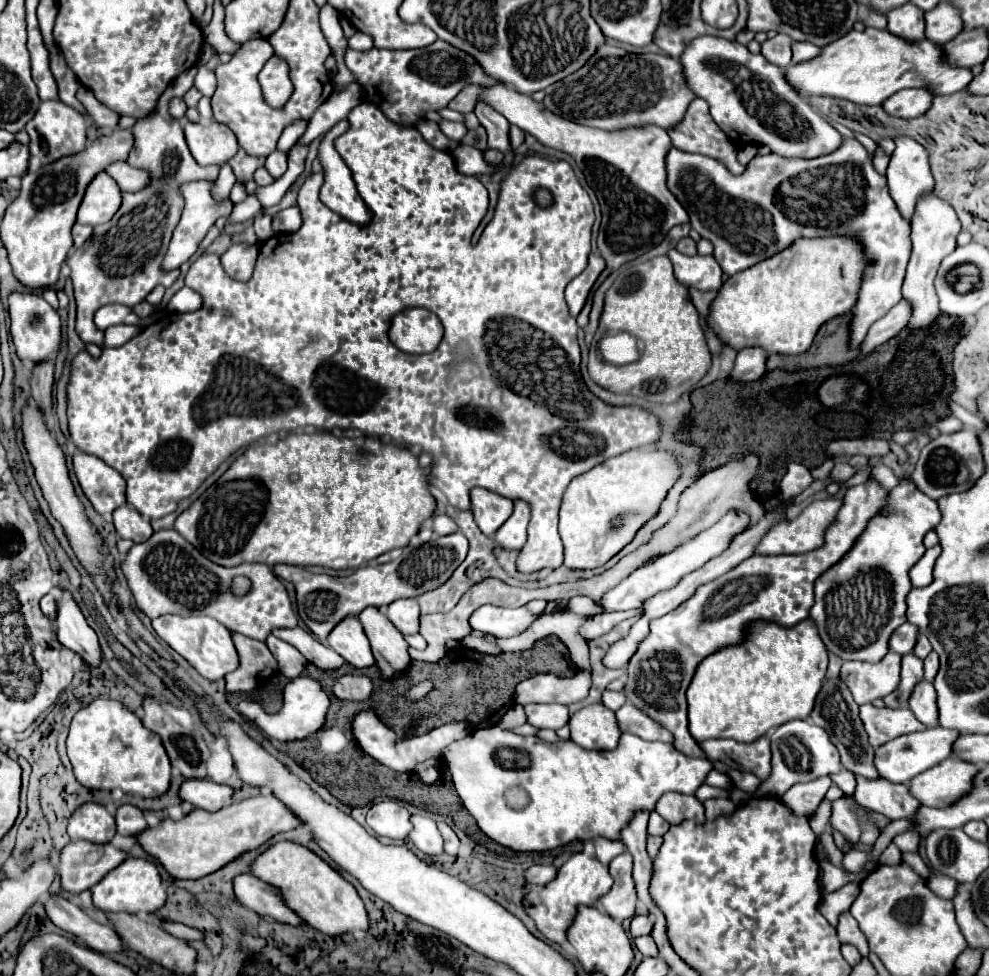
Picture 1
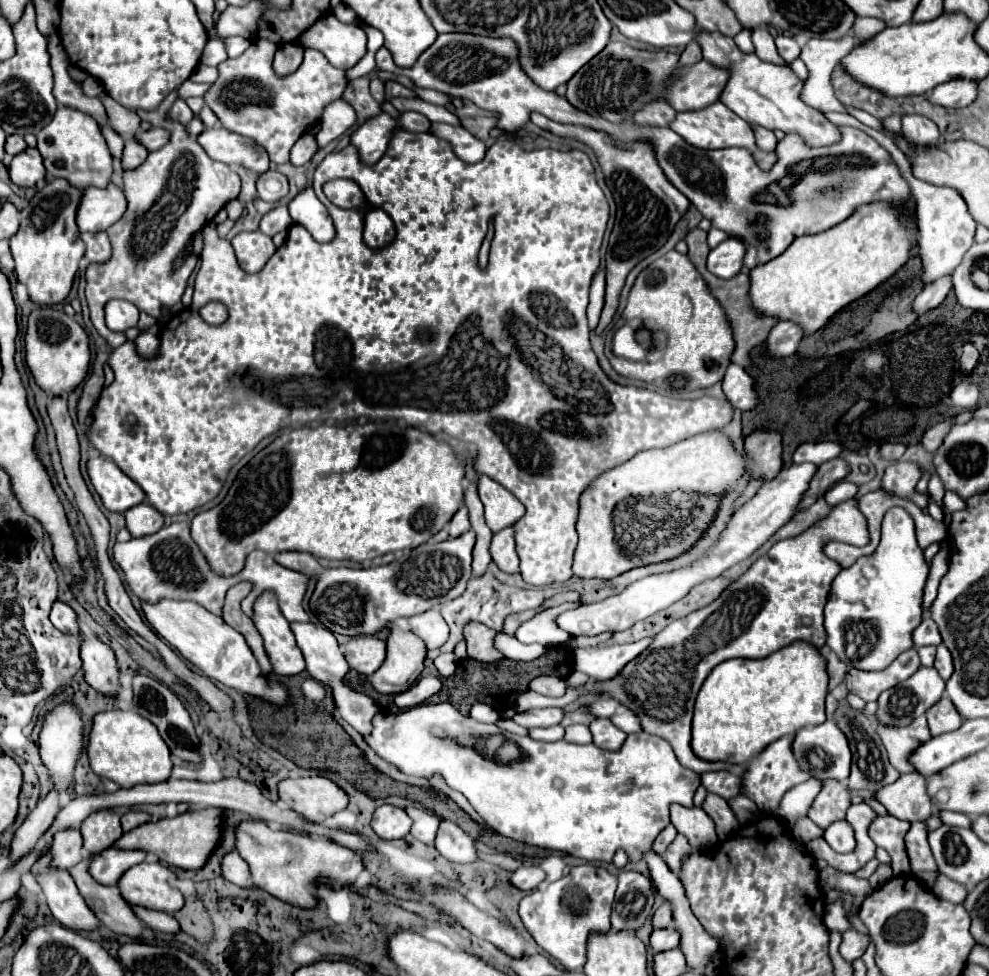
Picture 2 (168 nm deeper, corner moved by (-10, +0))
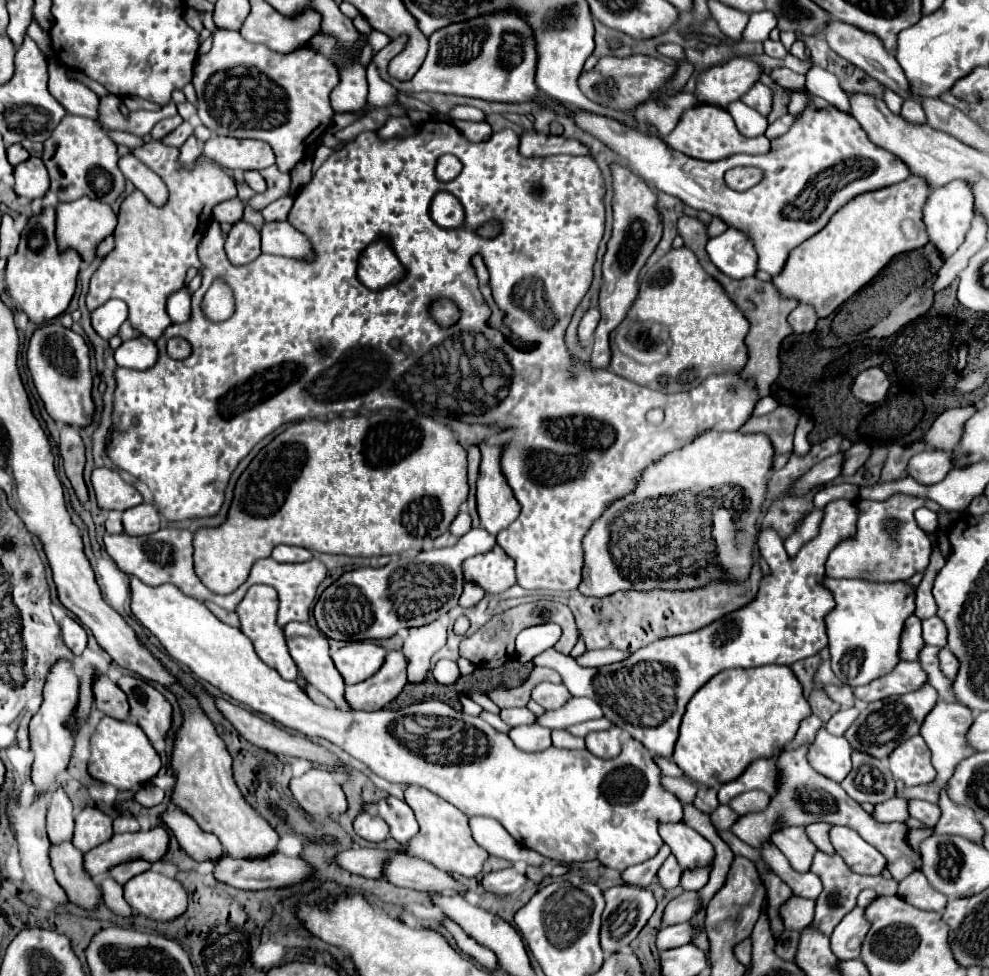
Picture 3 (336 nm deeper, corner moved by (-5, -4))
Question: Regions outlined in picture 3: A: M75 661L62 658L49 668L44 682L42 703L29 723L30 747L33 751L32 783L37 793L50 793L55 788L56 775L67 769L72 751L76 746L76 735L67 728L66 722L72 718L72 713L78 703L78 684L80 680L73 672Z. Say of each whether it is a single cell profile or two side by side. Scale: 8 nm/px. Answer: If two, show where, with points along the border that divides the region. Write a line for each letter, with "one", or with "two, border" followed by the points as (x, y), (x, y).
A: one

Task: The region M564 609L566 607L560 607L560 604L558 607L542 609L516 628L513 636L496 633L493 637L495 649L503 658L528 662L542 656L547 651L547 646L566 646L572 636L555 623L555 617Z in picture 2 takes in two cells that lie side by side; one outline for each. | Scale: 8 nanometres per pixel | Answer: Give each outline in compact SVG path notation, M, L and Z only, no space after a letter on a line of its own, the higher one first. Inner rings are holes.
M552 607L542 609L532 619L522 623L516 628L513 637L520 643L536 643L543 646L553 646L558 644L567 645L568 640L572 637L563 629L560 629L555 623L555 617L566 609L566 607Z
M503 632L495 634L493 637L493 644L495 649L503 655L503 658L517 661L533 661L547 651L547 646L536 643L520 643L515 637Z

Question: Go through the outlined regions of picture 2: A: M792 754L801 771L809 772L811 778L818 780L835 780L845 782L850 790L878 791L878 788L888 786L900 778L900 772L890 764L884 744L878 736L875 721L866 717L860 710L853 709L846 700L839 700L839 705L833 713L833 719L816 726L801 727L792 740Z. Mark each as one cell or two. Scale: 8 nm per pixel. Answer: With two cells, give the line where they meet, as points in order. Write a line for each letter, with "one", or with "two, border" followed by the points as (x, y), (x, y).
A: two, border (833, 719), (845, 737), (851, 755), (850, 771), (846, 782)

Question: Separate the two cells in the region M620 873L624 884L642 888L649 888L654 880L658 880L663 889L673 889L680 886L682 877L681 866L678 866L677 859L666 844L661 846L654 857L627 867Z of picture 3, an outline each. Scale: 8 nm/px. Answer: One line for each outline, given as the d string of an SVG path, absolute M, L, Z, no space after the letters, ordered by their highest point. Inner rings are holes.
M663 844L654 857L650 857L650 859L647 859L644 863L627 867L624 871L620 872L621 879L626 885L649 888L649 885L656 880L657 870L661 868L661 865L663 865L665 859L669 857L669 854L671 854L669 846Z
M669 854L661 868L657 870L656 880L658 880L663 889L673 889L680 886L681 877L681 866L678 866L677 859L672 854Z

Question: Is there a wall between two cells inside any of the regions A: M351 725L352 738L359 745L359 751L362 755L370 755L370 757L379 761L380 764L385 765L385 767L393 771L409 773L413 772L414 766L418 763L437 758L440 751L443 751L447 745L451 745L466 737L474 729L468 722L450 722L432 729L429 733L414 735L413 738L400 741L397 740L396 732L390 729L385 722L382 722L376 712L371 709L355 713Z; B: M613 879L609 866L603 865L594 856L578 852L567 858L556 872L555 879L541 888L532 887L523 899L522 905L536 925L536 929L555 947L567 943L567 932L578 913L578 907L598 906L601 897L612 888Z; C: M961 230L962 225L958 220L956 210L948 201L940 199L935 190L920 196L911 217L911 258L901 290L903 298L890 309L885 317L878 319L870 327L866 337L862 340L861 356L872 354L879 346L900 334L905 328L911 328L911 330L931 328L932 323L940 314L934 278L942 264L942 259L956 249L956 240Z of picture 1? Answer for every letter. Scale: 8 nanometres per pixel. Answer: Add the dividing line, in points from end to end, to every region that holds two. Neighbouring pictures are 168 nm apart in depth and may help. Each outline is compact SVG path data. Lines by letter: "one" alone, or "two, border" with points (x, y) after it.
A: one
B: one
C: two, border (903, 298), (909, 302), (912, 310), (907, 327)

